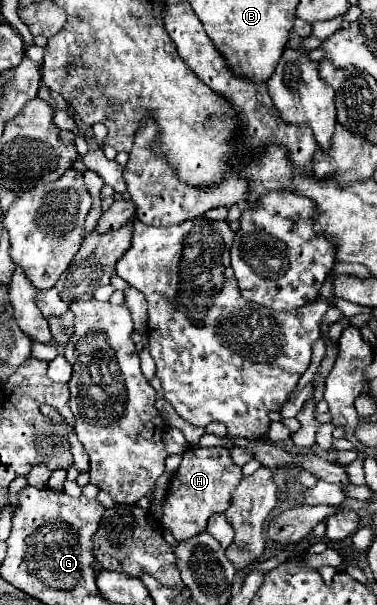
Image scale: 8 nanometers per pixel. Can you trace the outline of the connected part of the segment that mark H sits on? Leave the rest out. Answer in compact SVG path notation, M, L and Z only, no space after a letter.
M188 448L174 474L174 480L170 480L170 490L162 502L160 520L178 542L184 542L204 532L212 514L226 512L232 492L240 480L242 470L232 462L228 448Z

